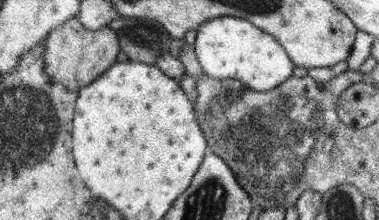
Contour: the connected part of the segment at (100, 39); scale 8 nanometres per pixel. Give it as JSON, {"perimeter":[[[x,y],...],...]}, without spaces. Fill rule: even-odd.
{"perimeter":[[[77,16],[68,19],[46,37],[44,50],[45,73],[69,91],[78,91],[91,84],[94,78],[106,72],[113,64],[117,64],[117,56],[121,51],[115,31],[107,26],[91,31],[81,25]]]}

